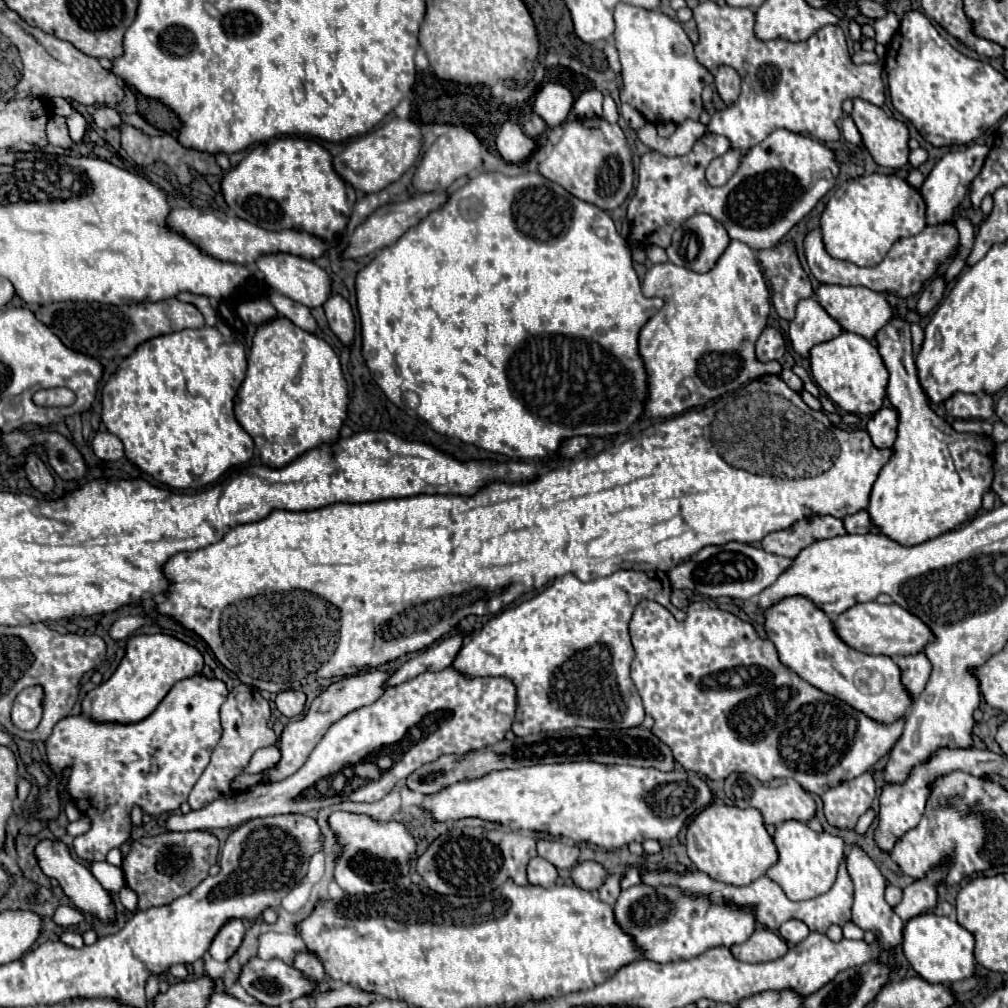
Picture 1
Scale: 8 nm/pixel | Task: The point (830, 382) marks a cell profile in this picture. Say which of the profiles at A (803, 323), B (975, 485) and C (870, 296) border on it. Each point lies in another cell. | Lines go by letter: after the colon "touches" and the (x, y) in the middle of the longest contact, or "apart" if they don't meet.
A: touches (822, 341)
B: touches (886, 369)
C: touches (858, 334)

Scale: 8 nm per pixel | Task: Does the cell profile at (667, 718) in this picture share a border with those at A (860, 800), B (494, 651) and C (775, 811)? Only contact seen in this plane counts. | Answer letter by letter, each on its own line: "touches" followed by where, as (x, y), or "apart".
A: touches (844, 781)
B: touches (633, 646)
C: touches (770, 781)

